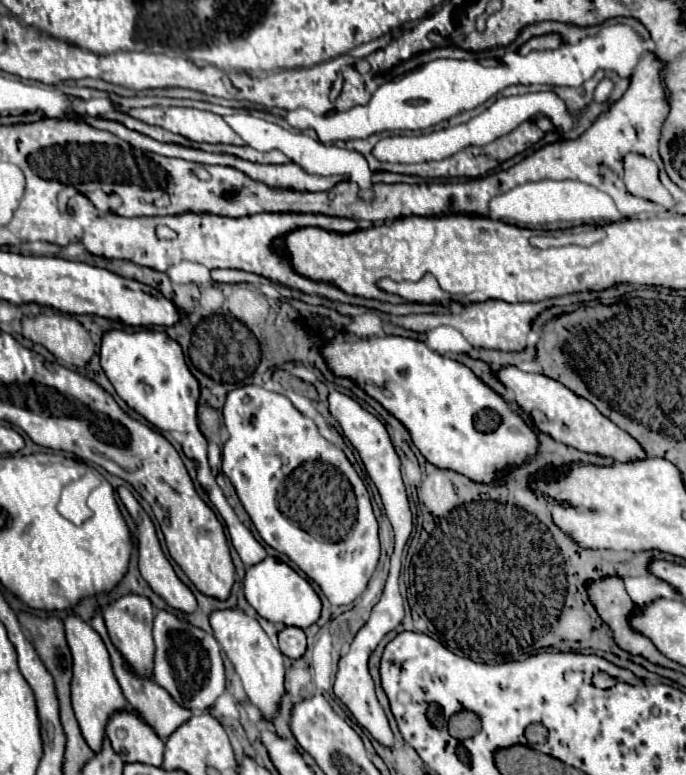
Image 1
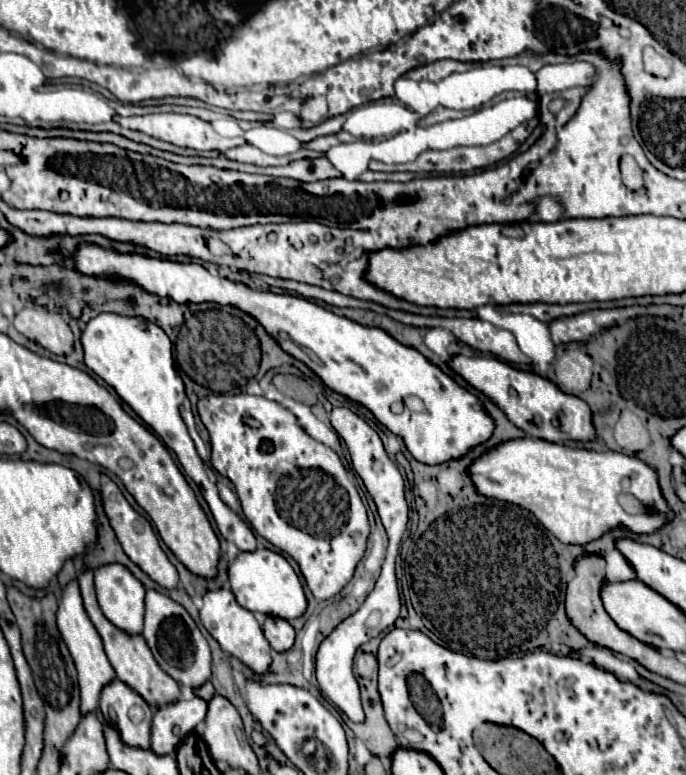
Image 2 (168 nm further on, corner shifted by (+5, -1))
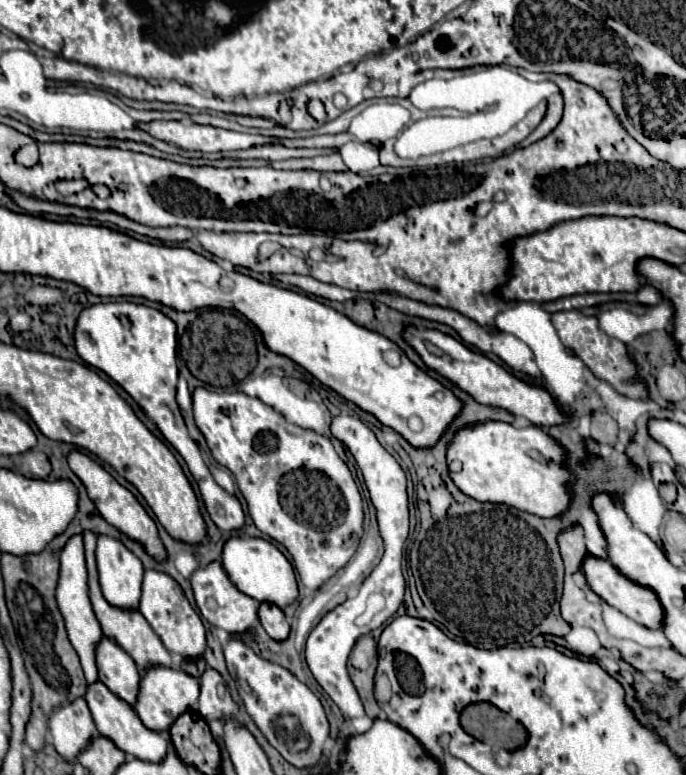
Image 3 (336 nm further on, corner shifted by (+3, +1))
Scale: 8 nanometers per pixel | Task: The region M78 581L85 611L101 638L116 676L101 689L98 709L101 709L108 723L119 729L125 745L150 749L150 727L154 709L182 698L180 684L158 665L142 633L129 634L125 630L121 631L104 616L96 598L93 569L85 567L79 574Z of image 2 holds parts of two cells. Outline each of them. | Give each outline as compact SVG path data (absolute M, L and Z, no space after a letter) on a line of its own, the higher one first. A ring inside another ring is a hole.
M85 567L81 574L79 574L78 581L85 611L101 638L109 663L111 663L111 667L113 667L114 674L118 680L131 686L137 694L148 702L152 709L164 706L169 702L177 702L179 698L182 698L180 684L158 665L142 633L129 634L125 630L121 631L120 628L117 628L104 616L96 598L93 569Z
M115 679L101 689L98 709L119 729L125 745L150 749L150 727L154 709L131 686Z

